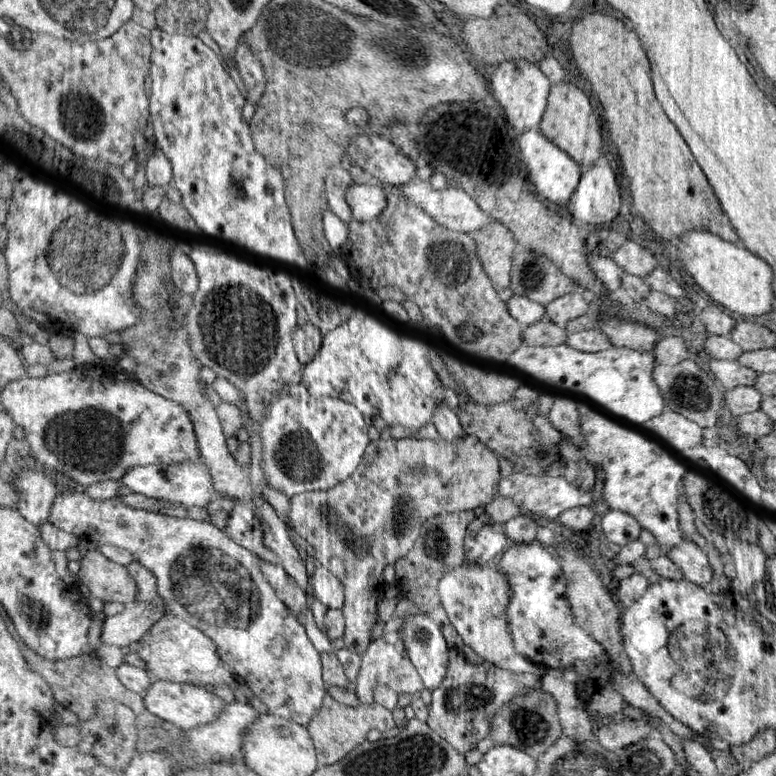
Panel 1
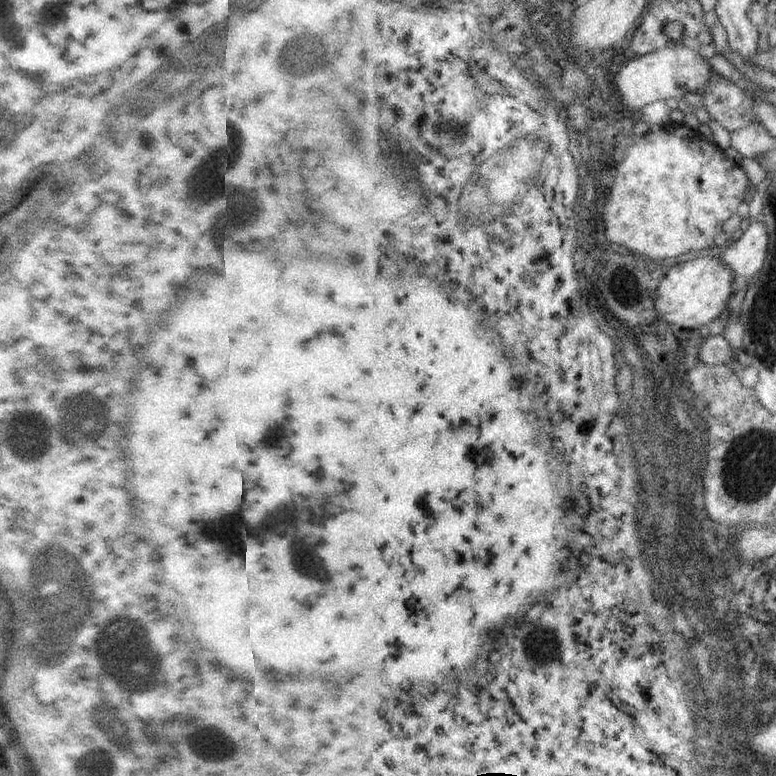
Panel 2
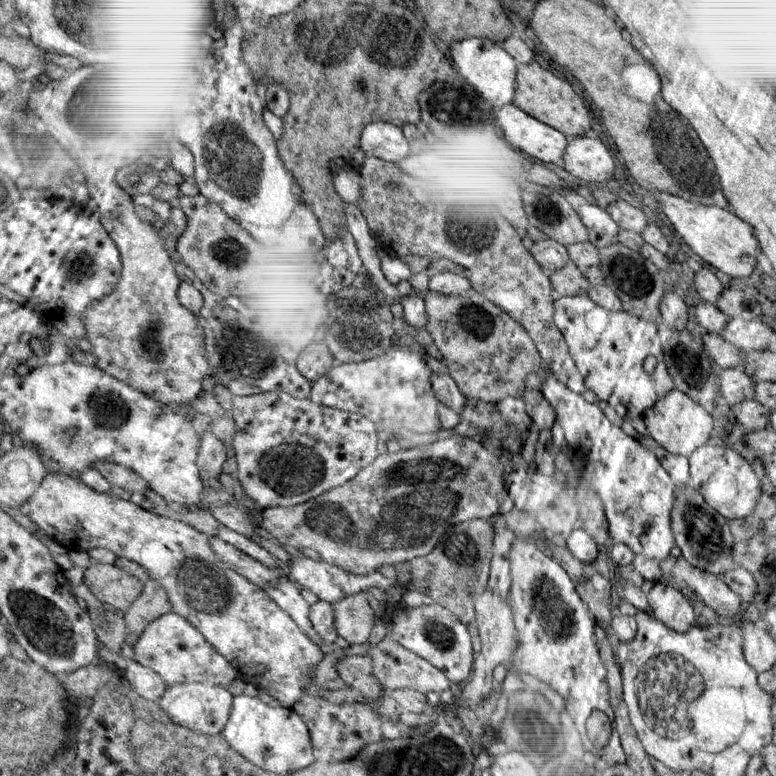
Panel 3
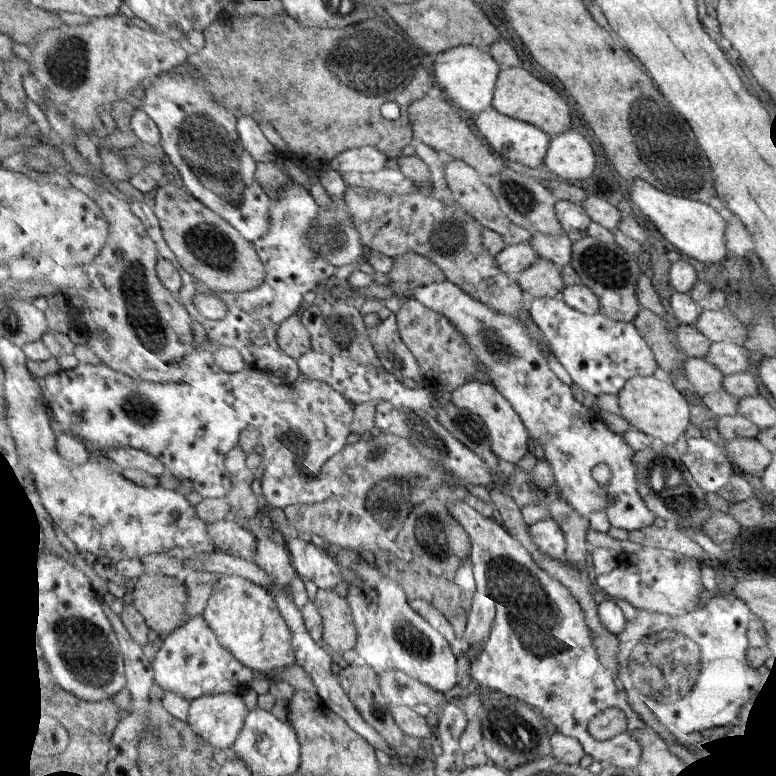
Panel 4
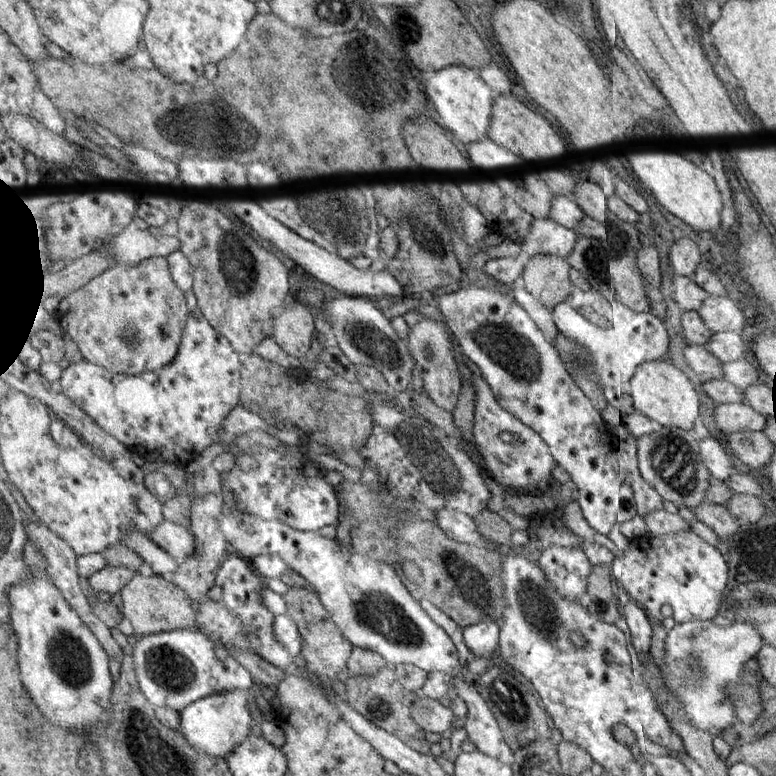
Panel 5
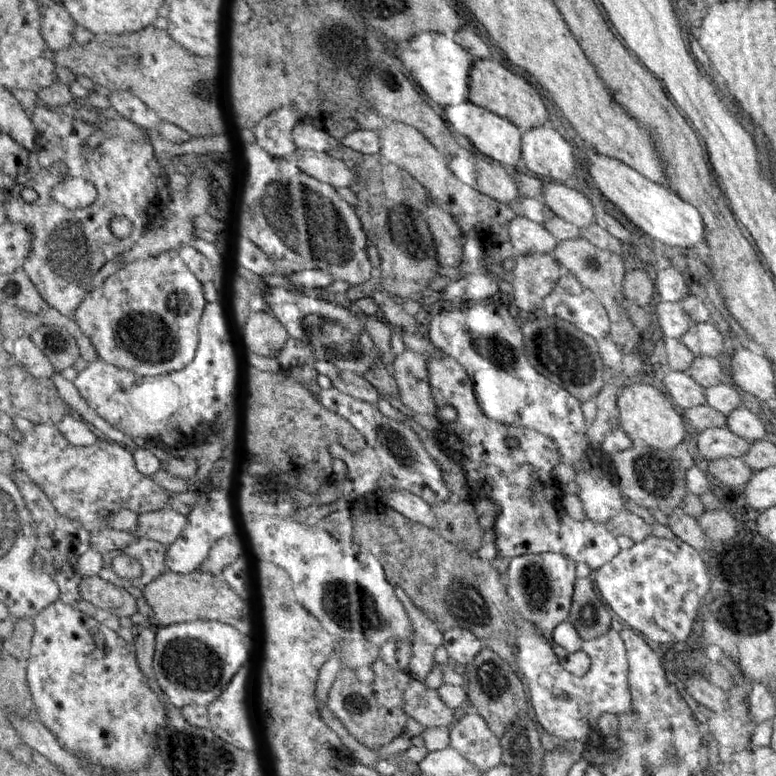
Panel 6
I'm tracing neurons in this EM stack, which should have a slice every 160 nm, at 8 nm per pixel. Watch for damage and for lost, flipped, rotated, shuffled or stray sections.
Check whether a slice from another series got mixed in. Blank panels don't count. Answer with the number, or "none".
2

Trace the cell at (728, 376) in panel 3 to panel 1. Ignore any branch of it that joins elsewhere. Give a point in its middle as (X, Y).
(743, 400)

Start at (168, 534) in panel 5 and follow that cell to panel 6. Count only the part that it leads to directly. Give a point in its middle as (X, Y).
(168, 525)

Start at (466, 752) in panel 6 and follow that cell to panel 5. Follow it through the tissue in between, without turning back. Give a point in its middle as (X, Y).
(482, 727)

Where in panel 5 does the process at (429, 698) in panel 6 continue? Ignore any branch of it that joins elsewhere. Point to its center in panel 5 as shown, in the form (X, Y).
(433, 715)

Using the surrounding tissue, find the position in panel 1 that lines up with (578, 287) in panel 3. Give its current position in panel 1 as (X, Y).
(546, 336)

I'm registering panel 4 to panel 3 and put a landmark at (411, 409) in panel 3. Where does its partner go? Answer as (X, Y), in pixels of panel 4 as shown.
(390, 393)

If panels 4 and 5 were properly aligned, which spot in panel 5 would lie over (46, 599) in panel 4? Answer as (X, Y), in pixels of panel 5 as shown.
(24, 592)

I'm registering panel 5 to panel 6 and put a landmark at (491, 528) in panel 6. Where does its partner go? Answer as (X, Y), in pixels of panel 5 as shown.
(504, 532)

